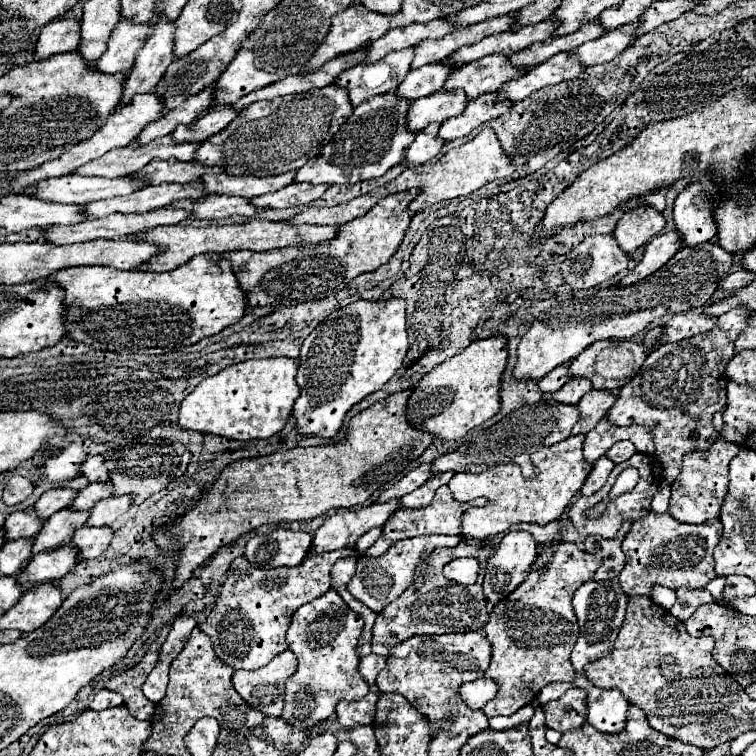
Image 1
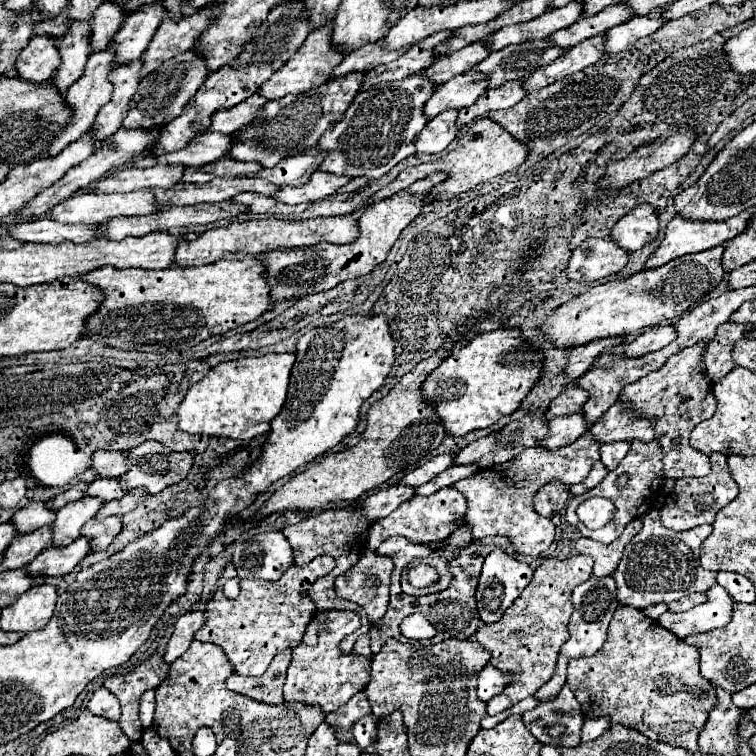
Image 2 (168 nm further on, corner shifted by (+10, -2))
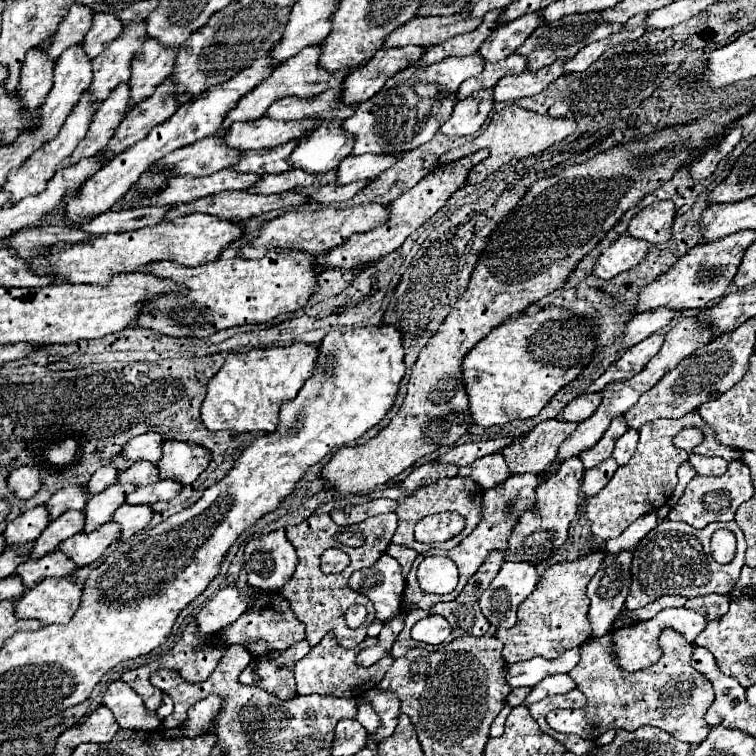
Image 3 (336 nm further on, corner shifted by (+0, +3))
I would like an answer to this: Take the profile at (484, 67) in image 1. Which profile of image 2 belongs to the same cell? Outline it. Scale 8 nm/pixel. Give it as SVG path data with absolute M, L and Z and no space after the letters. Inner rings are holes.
M535 39L519 45L507 45L501 51L493 51L487 59L473 65L471 69L485 73L489 79L487 89L495 89L507 81L519 81L529 77L533 69L551 63L557 55L563 55L563 49L549 47L547 39Z

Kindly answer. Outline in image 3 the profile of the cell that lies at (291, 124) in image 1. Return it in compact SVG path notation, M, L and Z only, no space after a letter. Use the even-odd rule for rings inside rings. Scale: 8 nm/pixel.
M403 46L403 48L381 48L367 64L351 72L343 82L343 102L361 104L375 96L383 84L395 76L399 70L409 68L415 60L423 56L425 46Z

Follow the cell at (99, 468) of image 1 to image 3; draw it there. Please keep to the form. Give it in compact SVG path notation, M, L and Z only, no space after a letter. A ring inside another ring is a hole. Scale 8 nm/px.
M147 432L141 436L135 436L123 450L125 458L131 462L139 460L149 460L149 462L159 462L161 460L161 446L165 438L159 436L159 432Z

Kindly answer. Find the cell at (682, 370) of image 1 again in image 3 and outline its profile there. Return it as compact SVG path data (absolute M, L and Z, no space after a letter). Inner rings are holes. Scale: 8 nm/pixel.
M693 454L689 462L697 470L697 474L707 474L707 476L723 476L729 466L729 462L723 458L709 458L709 456L699 456L699 454Z

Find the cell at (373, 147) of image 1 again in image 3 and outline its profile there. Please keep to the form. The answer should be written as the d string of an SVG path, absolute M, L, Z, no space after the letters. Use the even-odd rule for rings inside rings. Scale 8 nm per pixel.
M473 52L465 58L453 56L429 66L409 66L387 80L379 94L359 104L357 112L343 122L343 128L355 136L353 154L401 154L429 142L437 134L439 124L449 120L459 86L467 78L481 74L483 66L483 58Z

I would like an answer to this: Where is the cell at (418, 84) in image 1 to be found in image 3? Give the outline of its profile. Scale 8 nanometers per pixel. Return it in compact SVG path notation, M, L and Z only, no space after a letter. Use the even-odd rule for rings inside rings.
M529 12L527 16L521 16L511 24L501 24L483 42L479 54L487 62L499 62L513 54L523 44L523 40L527 40L527 36L531 36L531 32L535 32L535 28L539 28L541 24L543 24L541 12Z

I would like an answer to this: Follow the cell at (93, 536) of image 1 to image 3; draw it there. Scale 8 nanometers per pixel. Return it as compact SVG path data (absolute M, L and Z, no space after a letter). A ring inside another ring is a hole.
M123 504L119 508L119 512L113 514L113 520L117 524L121 524L121 540L141 532L153 518L153 508L151 504L137 504L137 506L129 506L129 504Z

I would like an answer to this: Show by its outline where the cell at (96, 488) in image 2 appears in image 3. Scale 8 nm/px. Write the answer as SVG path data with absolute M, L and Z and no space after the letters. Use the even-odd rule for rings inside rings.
M135 462L131 468L123 470L119 474L119 482L125 484L135 484L135 486L147 486L147 484L155 484L159 482L159 470L157 470L157 464L151 464L151 462Z

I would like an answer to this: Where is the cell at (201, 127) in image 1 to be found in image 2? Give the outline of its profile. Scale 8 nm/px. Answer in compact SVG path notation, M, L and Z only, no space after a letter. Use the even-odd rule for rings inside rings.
M251 95L249 99L241 101L235 107L229 109L219 109L217 113L213 113L213 121L209 123L209 127L205 131L217 131L217 133L225 133L225 135L233 135L235 131L239 131L241 127L245 127L255 115L257 111L267 103L265 97L261 95Z

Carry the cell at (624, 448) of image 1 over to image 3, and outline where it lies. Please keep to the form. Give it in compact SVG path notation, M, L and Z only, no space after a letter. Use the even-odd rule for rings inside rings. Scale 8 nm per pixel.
M629 428L617 442L615 442L615 450L613 450L613 458L617 460L619 466L627 464L629 458L633 456L635 452L635 446L637 446L637 440L639 440L639 434L635 428Z

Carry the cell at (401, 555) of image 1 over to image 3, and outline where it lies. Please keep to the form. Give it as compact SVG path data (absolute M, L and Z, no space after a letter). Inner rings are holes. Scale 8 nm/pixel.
M383 554L373 566L353 572L349 578L349 586L355 592L367 596L375 606L377 618L381 622L387 622L399 612L405 578L401 574L399 562L389 554Z

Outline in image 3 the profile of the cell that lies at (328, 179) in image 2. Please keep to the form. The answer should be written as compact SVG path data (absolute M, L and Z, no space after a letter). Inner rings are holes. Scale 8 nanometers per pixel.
M363 154L363 156L347 156L337 168L337 184L349 184L355 180L365 180L379 176L403 156L387 156L387 154Z

